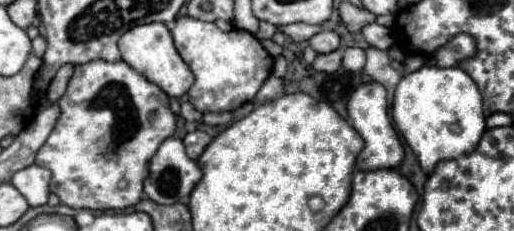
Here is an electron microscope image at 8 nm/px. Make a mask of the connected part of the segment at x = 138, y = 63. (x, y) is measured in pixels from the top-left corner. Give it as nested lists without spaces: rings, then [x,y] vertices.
[[[147,23],[147,25],[131,27],[119,39],[119,51],[121,51],[121,57],[123,57],[125,63],[129,63],[137,73],[147,77],[151,83],[159,85],[169,97],[185,95],[191,89],[193,81],[195,81],[191,69],[179,57],[177,49],[173,45],[173,37],[171,37],[169,29],[163,23]]]

